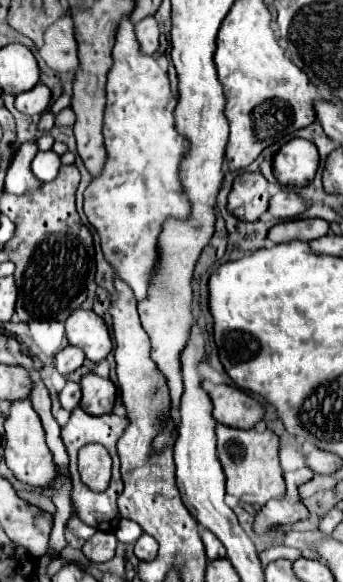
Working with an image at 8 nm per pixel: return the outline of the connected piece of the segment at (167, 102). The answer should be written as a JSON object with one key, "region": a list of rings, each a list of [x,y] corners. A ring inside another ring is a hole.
{"region":[[[123,20],[117,32],[117,42],[113,48],[113,66],[107,74],[107,106],[103,120],[103,138],[107,150],[107,162],[99,176],[91,180],[85,190],[85,214],[95,226],[101,238],[101,250],[105,260],[115,270],[115,274],[131,286],[137,300],[147,296],[149,276],[157,262],[157,236],[161,232],[163,220],[167,216],[187,218],[191,202],[179,186],[179,162],[187,150],[187,142],[177,134],[173,122],[173,110],[177,98],[171,94],[169,76],[157,64],[155,58],[139,52],[135,30],[131,20]]]}

